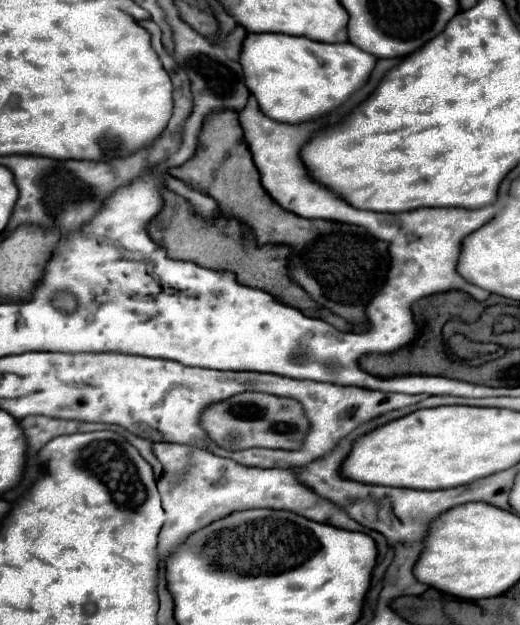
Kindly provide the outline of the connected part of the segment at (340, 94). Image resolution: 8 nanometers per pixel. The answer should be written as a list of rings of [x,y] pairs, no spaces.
[[[249,32],[247,40],[243,40],[243,54],[239,56],[245,84],[257,98],[261,112],[287,124],[319,118],[343,104],[367,82],[375,62],[375,56],[349,42],[321,44],[301,36],[283,36],[279,32],[271,32],[271,36],[255,36]]]

